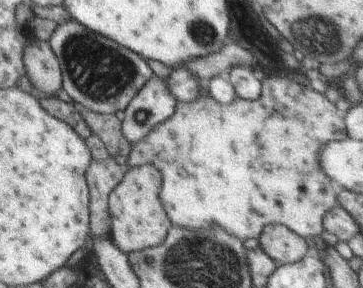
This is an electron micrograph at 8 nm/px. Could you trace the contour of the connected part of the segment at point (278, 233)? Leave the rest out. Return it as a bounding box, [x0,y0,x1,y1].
[259,225,310,266]

